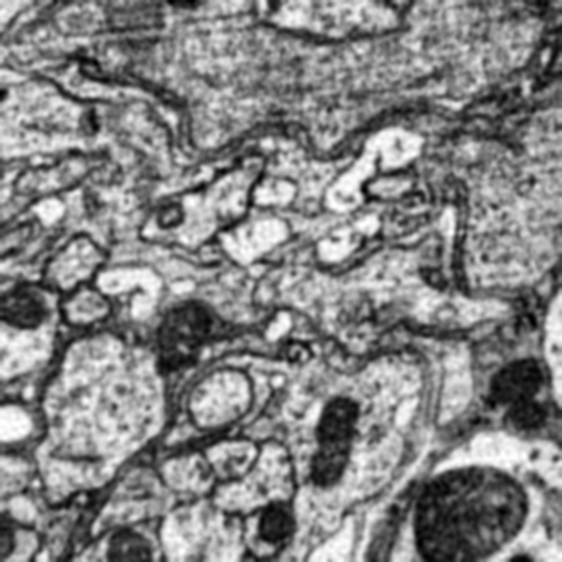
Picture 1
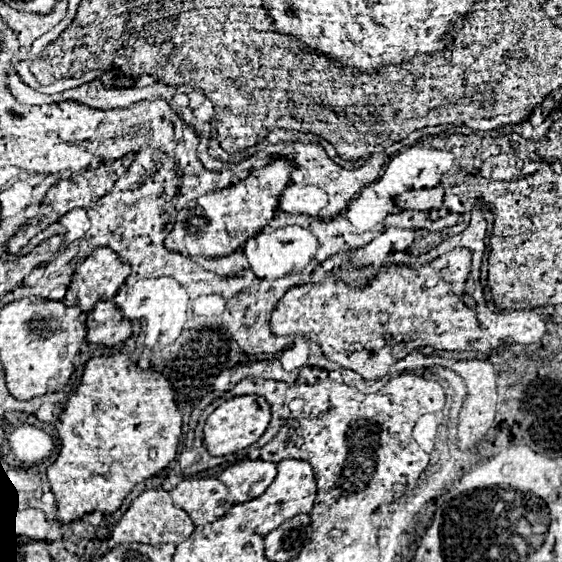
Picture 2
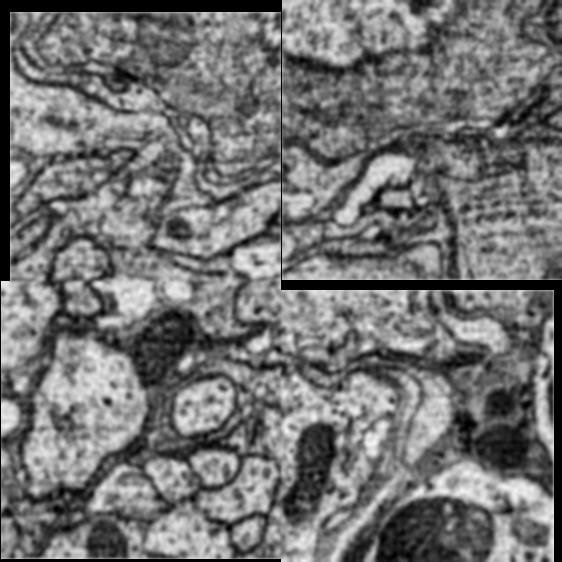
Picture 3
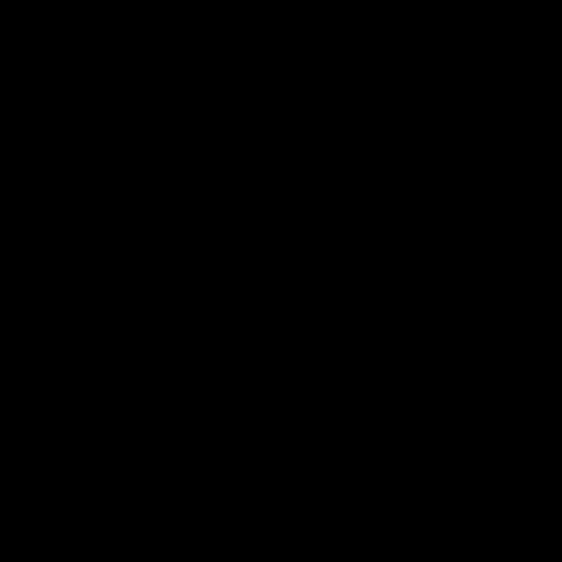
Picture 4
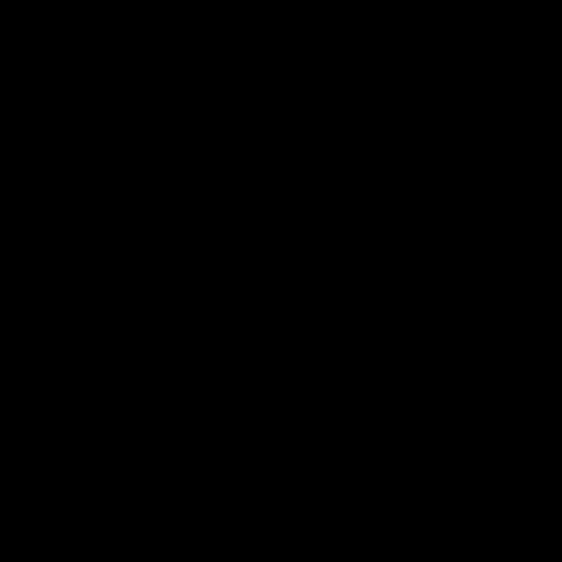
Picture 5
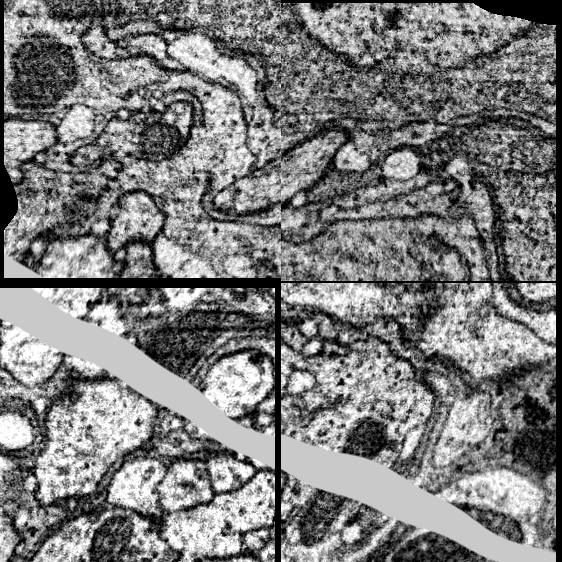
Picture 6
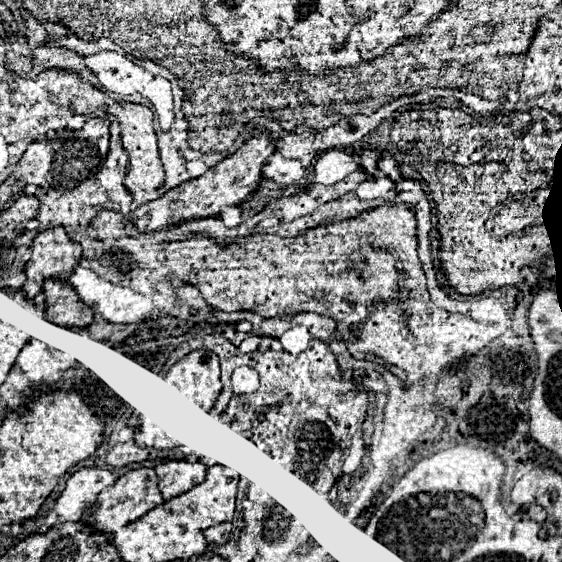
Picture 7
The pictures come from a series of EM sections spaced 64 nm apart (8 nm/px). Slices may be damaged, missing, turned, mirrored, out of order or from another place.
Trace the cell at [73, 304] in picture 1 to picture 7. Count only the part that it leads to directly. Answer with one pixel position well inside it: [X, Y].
[62, 308]

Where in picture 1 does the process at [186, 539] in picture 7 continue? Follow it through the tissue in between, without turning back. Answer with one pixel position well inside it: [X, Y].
[199, 537]

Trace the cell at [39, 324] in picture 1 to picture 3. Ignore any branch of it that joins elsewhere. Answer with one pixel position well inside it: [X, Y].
[13, 308]

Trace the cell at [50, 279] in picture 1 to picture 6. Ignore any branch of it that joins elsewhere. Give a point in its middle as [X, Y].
[140, 218]

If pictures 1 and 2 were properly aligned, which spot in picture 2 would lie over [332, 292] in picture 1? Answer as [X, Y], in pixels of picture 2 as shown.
[353, 318]

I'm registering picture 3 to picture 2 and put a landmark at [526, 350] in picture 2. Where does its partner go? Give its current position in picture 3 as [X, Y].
[486, 360]

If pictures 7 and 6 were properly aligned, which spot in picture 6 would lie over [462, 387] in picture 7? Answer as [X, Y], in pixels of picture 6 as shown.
[518, 404]

